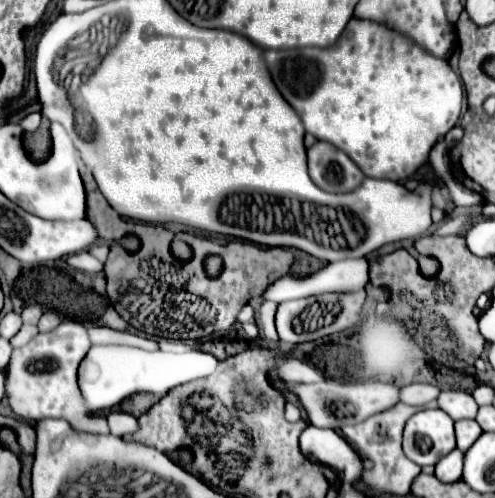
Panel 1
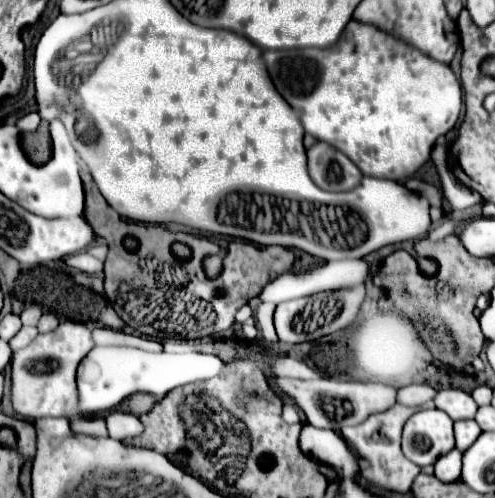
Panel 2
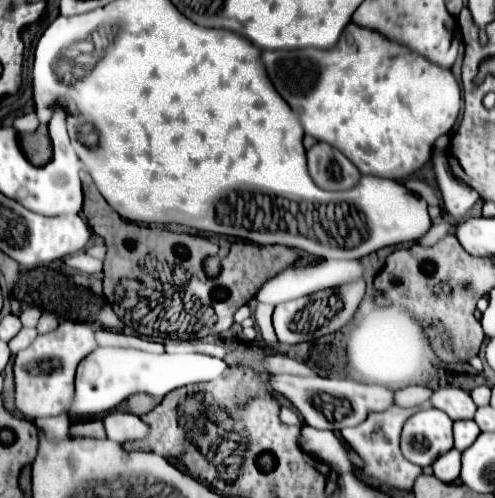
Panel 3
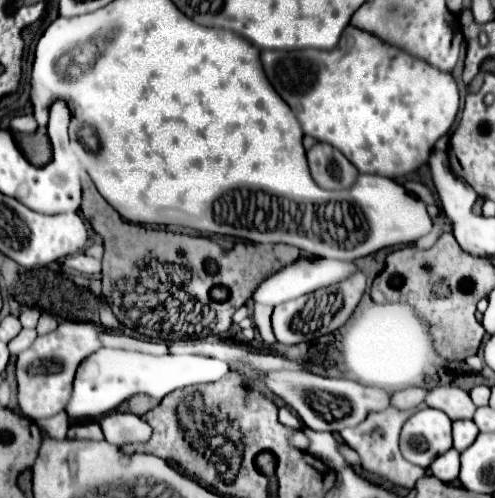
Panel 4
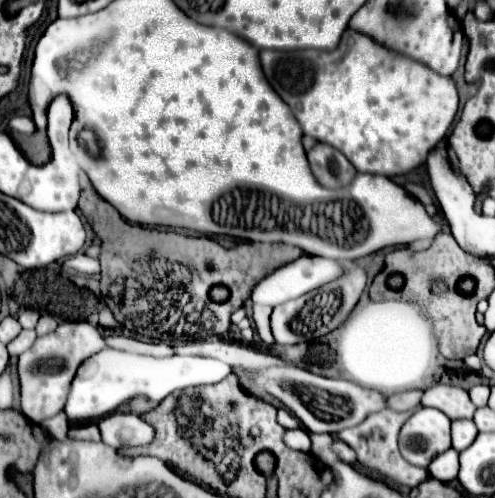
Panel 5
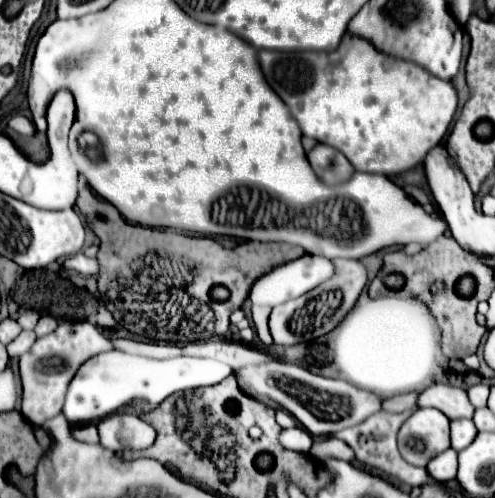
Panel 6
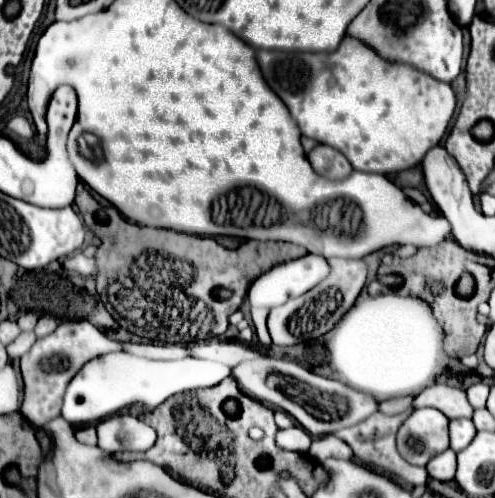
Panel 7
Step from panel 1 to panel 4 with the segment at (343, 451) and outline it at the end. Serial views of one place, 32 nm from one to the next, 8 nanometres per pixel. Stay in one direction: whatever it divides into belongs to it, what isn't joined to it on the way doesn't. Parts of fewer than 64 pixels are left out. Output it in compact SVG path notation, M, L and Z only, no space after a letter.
M304 428L304 434L310 440L310 446L306 452L310 452L316 458L322 458L322 462L330 468L340 468L346 466L346 460L338 452L338 442L330 432L312 432L310 428Z

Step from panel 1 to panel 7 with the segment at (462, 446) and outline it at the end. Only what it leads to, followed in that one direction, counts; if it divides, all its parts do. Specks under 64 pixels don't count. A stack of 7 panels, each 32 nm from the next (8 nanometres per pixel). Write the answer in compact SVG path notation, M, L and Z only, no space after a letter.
M468 418L450 420L450 448L454 452L460 452L462 448L466 448L474 436L476 436L476 428L472 420Z

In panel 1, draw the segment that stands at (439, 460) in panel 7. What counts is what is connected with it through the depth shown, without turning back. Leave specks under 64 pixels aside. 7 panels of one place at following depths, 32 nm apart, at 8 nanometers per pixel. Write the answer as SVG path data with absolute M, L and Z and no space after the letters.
M454 448L436 464L436 478L440 482L458 482L462 476L462 452Z

